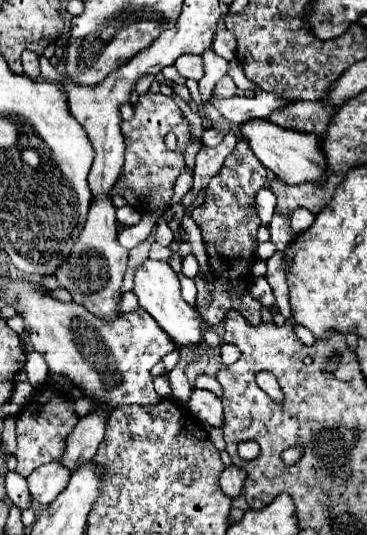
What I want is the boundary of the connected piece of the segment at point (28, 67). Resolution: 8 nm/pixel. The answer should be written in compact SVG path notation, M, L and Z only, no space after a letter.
M25 51L25 55L23 55L23 73L31 79L39 77L39 59L31 51Z

